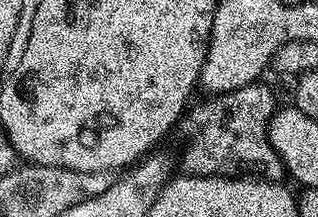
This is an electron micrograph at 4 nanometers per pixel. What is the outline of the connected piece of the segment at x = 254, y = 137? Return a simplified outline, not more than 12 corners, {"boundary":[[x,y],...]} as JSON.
{"boundary":[[265,83],[218,93],[179,122],[184,172],[280,182]]}

